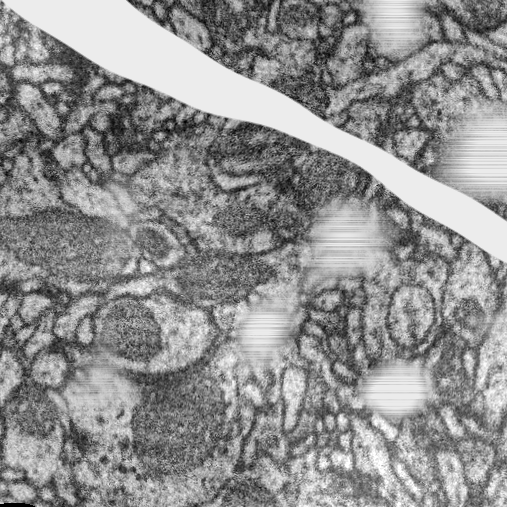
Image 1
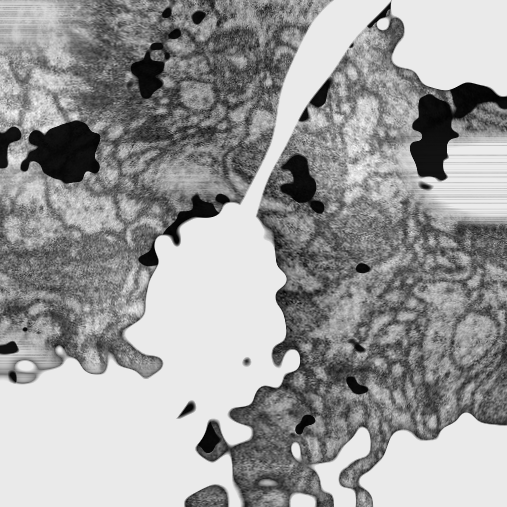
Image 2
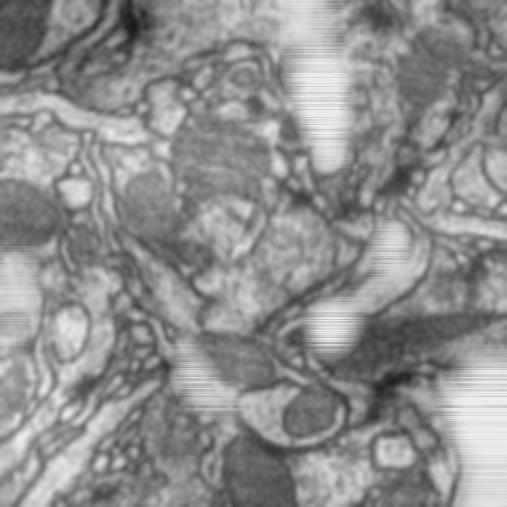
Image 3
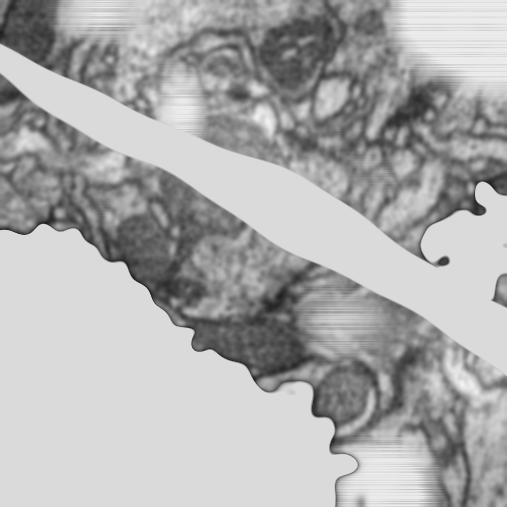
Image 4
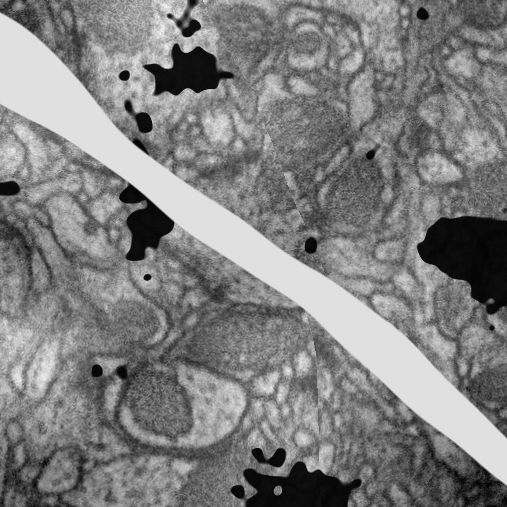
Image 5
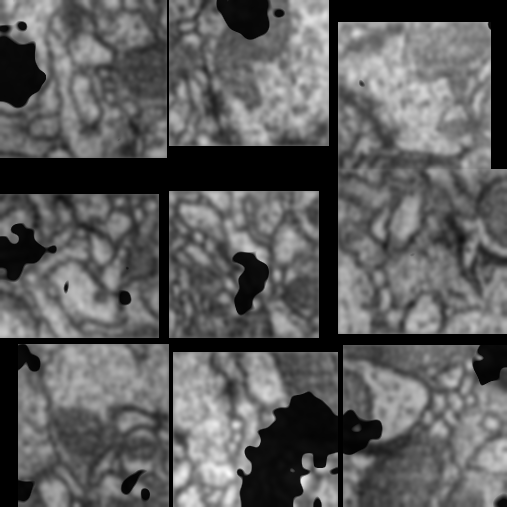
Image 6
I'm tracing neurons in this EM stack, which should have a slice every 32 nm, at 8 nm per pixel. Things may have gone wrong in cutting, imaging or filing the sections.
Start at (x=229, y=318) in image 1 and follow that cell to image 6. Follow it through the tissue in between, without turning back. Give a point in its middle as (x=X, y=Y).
(x=452, y=377)

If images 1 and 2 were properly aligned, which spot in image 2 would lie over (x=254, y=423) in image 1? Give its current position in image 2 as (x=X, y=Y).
(x=324, y=455)

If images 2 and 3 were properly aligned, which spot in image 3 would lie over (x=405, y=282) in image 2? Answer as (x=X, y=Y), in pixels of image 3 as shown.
(x=128, y=270)

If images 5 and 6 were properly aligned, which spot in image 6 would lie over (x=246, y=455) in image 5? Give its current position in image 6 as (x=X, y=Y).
(x=427, y=445)

